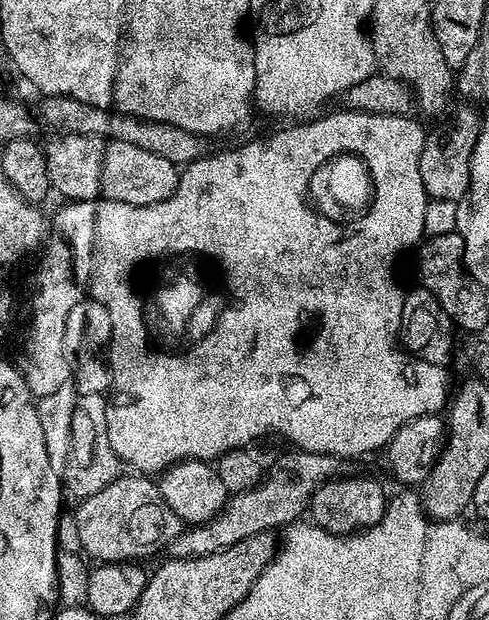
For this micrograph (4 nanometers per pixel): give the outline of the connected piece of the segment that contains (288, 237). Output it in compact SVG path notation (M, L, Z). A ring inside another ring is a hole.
M348 108L342 111L342 114L322 113L312 120L289 124L286 130L277 130L266 138L245 142L234 150L198 158L180 171L177 191L159 204L136 206L107 200L69 200L58 212L60 237L68 245L78 283L88 297L99 300L99 304L106 306L107 312L113 313L113 362L117 365L117 382L107 394L107 436L118 459L134 471L145 476L157 476L186 458L216 460L229 450L252 447L252 442L265 433L286 438L298 450L357 460L360 454L380 451L388 446L403 424L424 414L440 415L446 409L451 398L450 371L406 352L395 337L401 324L405 294L397 287L393 261L397 254L404 250L412 251L422 241L431 209L431 199L423 188L423 176L419 176L419 152L423 152L426 127L421 127L413 116L404 114L362 114ZM333 150L361 150L365 158L369 158L373 174L377 174L377 206L373 206L373 214L369 214L361 226L349 226L349 230L337 230L337 226L329 226L329 222L313 218L313 214L305 210L305 202L301 202L301 190L305 190L309 170L313 170L325 154L333 154Z

